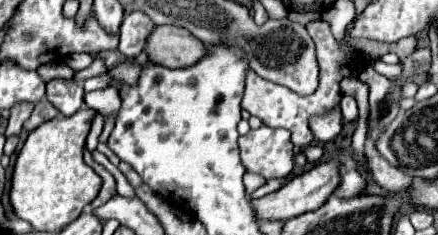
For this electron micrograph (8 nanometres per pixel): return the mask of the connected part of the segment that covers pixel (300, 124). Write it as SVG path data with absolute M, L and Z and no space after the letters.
M320 19L310 22L307 24L307 30L309 30L309 35L316 45L317 61L319 68L321 68L321 80L319 80L317 90L311 96L299 96L299 94L291 92L289 88L285 88L281 84L275 84L275 82L269 82L269 80L263 80L253 70L249 70L245 96L243 96L243 102L241 102L241 106L251 116L261 118L265 126L289 130L291 132L291 142L295 146L299 146L299 148L305 148L305 146L309 146L313 142L313 134L309 130L309 118L315 116L315 114L329 112L331 108L335 108L341 102L341 88L339 88L341 74L339 74L339 68L359 64L357 56L355 56L355 50L351 46L349 46L349 54L341 52L338 42L335 38L332 38L329 23L325 20Z

